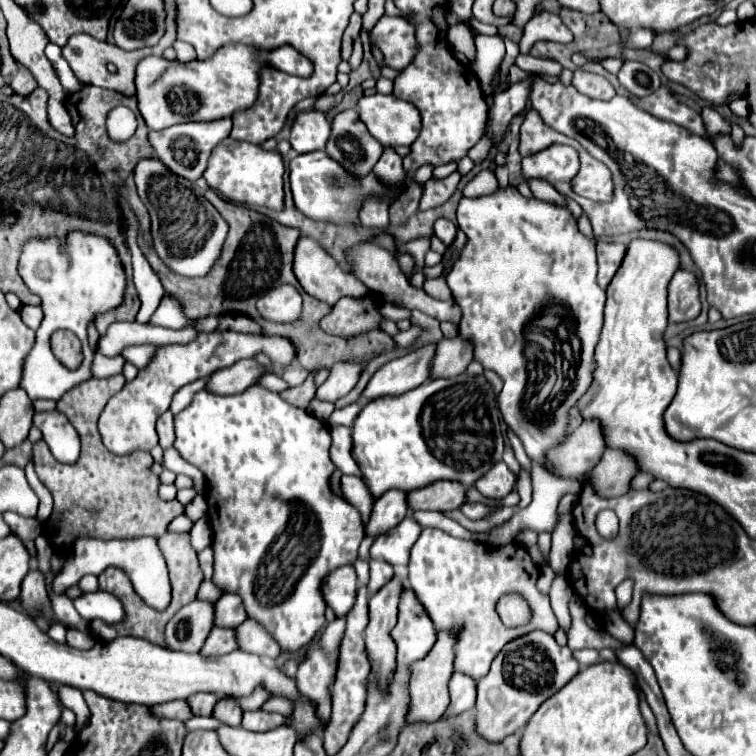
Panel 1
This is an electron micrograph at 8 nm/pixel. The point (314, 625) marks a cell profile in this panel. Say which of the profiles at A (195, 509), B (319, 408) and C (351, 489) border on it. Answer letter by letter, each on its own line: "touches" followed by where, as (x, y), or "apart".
A: touches (206, 503)
B: touches (315, 416)
C: touches (355, 509)

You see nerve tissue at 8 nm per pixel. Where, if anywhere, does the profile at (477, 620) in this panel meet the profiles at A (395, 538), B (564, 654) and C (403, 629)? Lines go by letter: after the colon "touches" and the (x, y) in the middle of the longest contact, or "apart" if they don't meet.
A: touches (414, 543)
B: touches (509, 641)
C: touches (423, 608)

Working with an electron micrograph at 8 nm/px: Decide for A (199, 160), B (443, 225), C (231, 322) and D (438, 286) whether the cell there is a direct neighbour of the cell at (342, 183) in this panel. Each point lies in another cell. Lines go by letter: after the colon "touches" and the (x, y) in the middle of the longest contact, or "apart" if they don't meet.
A: apart
B: apart
C: apart
D: apart

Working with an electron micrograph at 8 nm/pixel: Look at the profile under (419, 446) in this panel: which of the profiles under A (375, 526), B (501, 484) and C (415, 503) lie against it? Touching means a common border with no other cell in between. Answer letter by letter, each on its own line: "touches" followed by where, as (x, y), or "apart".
A: touches (390, 489)
B: touches (487, 472)
C: touches (439, 480)

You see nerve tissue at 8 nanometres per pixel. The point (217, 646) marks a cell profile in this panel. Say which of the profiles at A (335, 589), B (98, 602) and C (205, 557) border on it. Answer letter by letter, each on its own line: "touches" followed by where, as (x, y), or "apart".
A: apart
B: apart
C: apart

